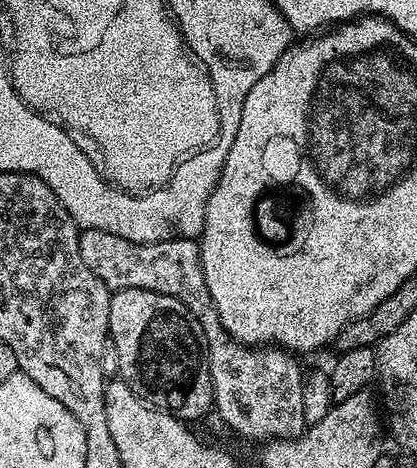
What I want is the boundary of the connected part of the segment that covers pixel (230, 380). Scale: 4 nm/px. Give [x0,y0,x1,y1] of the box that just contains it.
[78,230,305,444]

